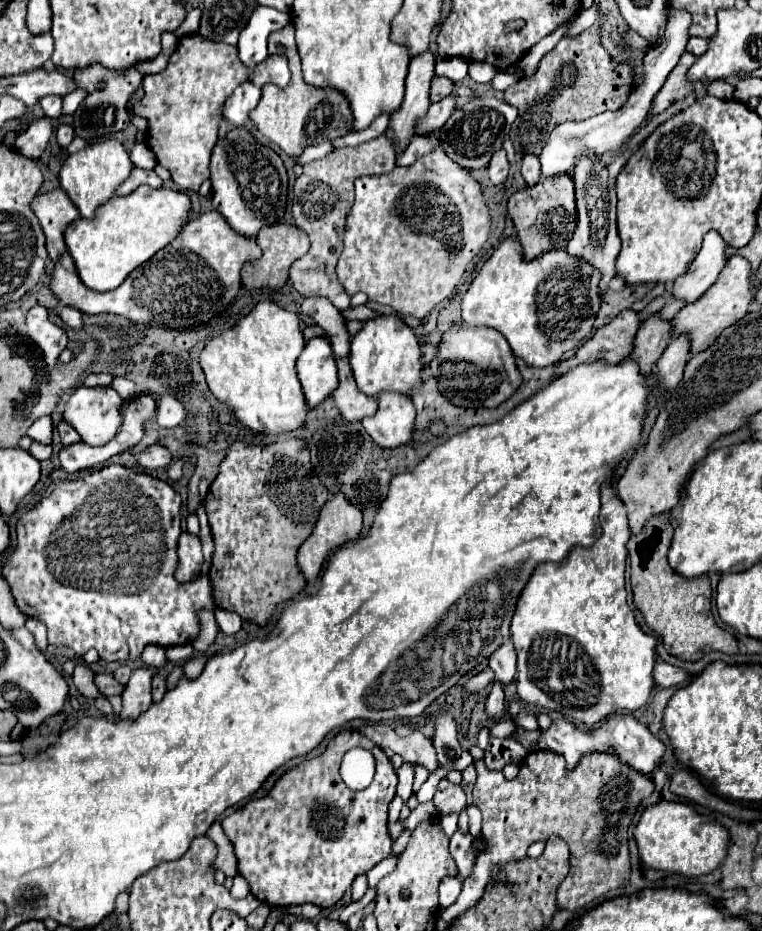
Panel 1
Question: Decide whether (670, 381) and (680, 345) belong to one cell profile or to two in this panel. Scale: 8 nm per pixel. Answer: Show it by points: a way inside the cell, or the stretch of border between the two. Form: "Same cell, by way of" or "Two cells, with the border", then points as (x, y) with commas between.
Same cell, by way of (678, 363)

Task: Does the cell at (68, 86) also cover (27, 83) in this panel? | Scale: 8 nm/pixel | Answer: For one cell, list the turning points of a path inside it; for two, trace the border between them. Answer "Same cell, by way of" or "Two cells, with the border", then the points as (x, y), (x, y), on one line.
Same cell, by way of (44, 88)

